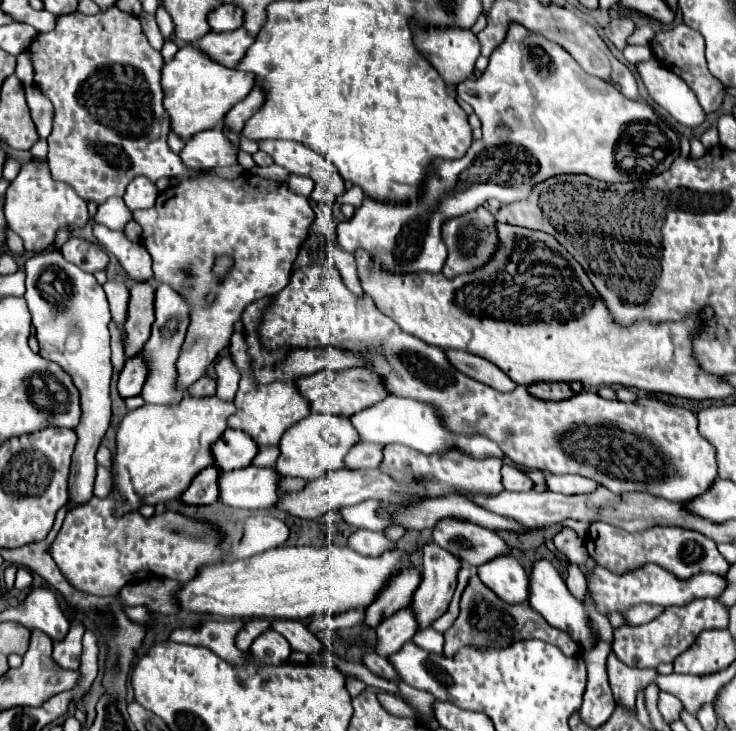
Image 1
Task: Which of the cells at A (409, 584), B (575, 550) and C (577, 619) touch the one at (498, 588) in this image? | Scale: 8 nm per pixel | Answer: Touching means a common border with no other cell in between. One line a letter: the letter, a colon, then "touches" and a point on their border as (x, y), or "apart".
A: apart
B: apart
C: touches (528, 588)

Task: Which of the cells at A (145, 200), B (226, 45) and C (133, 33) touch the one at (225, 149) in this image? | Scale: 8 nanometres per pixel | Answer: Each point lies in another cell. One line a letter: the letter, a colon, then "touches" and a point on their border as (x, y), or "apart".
A: apart
B: apart
C: touches (185, 163)

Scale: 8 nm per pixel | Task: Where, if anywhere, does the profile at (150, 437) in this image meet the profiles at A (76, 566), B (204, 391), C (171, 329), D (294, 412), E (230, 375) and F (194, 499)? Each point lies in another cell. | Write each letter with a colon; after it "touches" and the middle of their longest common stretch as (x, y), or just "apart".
A: touches (116, 504)
B: touches (199, 397)
C: touches (166, 405)
D: touches (232, 413)
E: touches (222, 399)
F: touches (193, 478)

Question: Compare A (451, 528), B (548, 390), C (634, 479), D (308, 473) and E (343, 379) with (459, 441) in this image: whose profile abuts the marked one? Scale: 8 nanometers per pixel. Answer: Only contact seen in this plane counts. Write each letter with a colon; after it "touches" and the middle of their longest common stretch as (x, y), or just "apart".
A: apart
B: apart
C: touches (447, 426)
D: touches (354, 428)
E: touches (367, 406)

